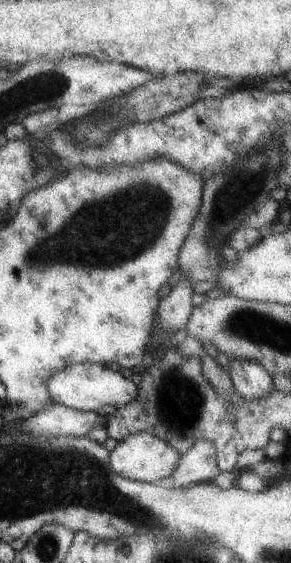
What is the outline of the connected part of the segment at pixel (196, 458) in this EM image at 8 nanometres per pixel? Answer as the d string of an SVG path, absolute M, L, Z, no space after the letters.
M198 440L190 451L180 455L178 466L169 477L176 487L186 488L190 484L212 481L218 473L214 444L208 440Z

